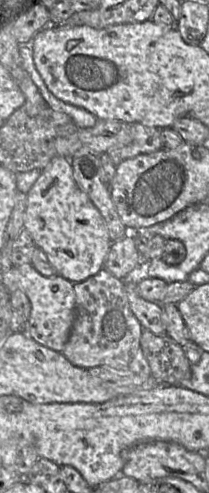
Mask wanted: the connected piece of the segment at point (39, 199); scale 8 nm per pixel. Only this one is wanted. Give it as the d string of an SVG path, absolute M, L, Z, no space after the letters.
M61 156L54 157L48 163L27 192L24 229L29 232L36 247L46 254L49 263L56 270L56 275L73 283L85 281L100 272L112 244L100 212L74 180L70 159Z

